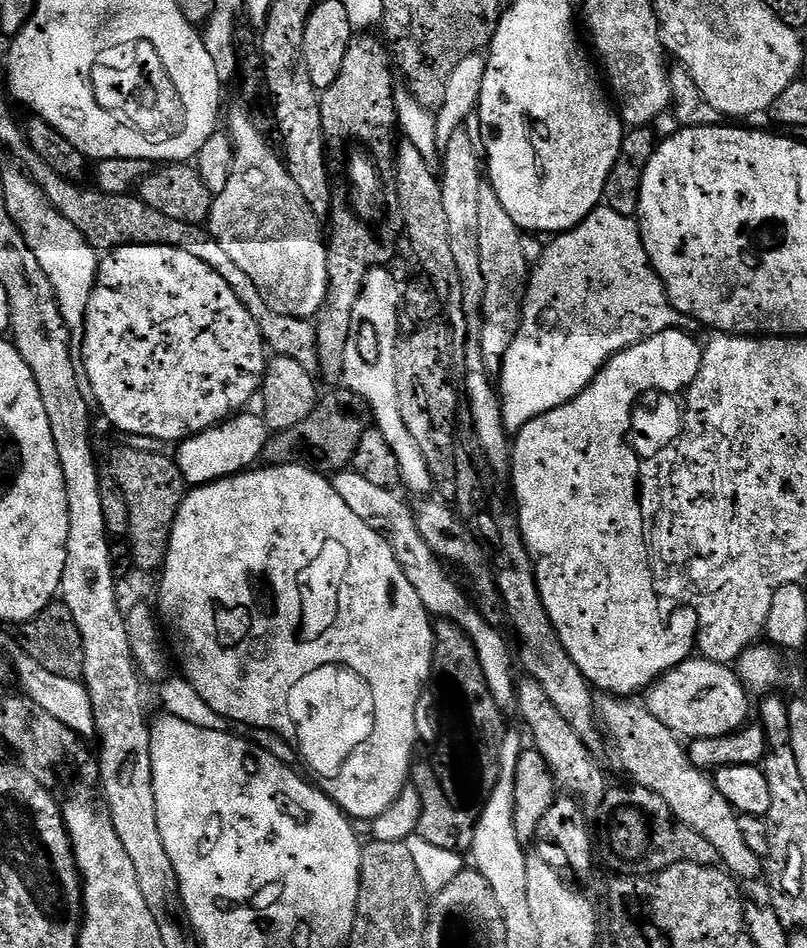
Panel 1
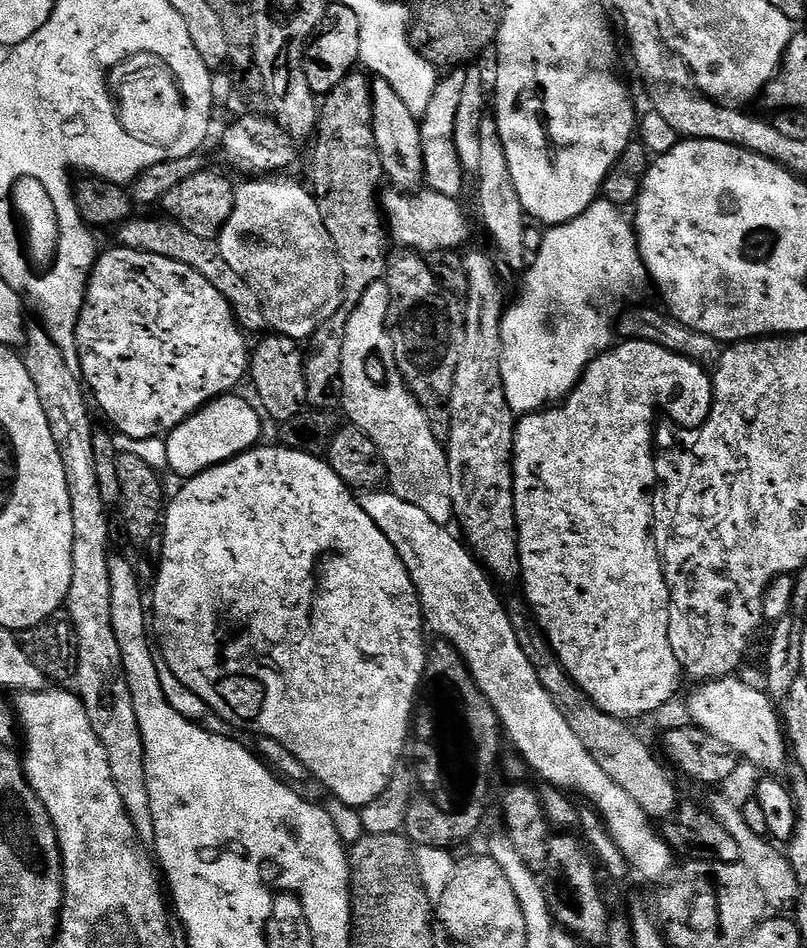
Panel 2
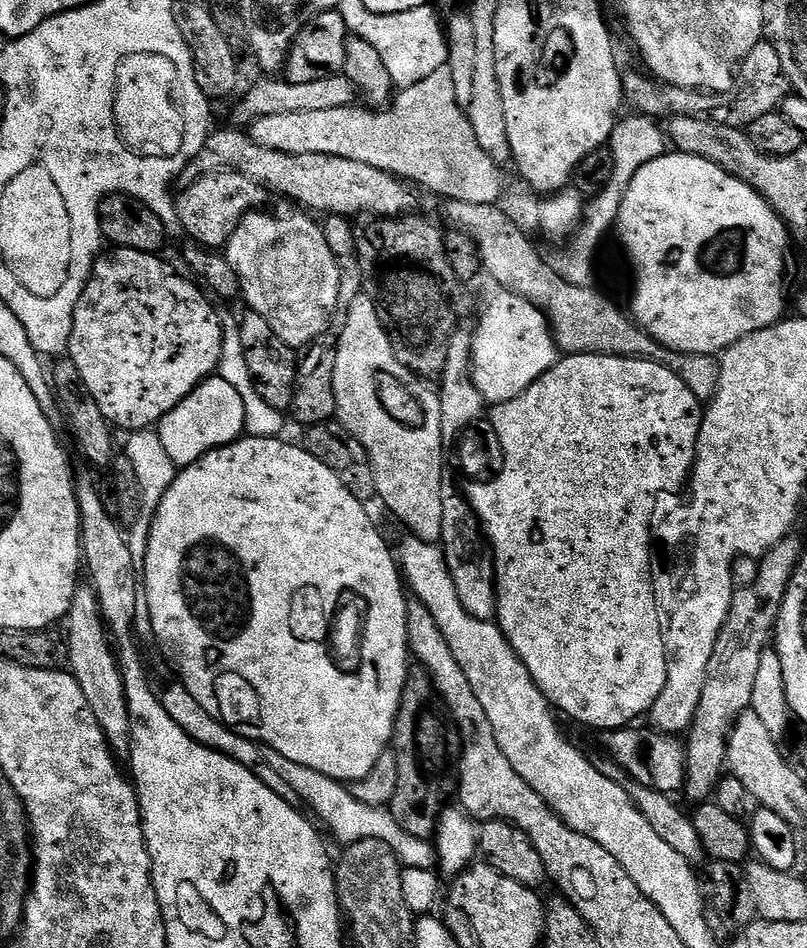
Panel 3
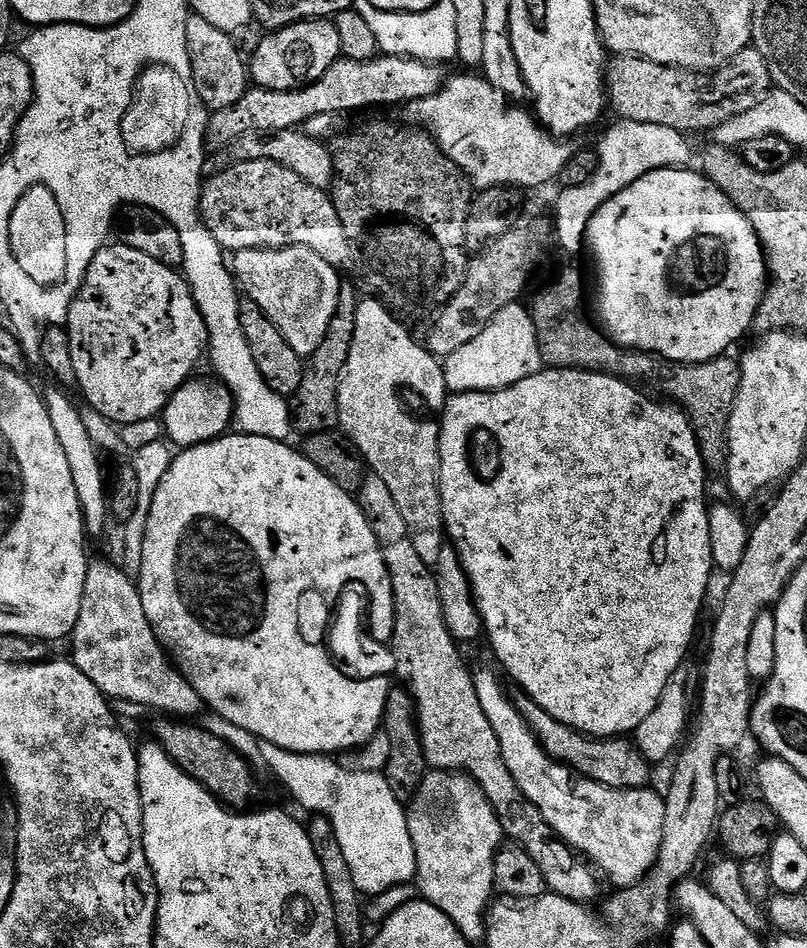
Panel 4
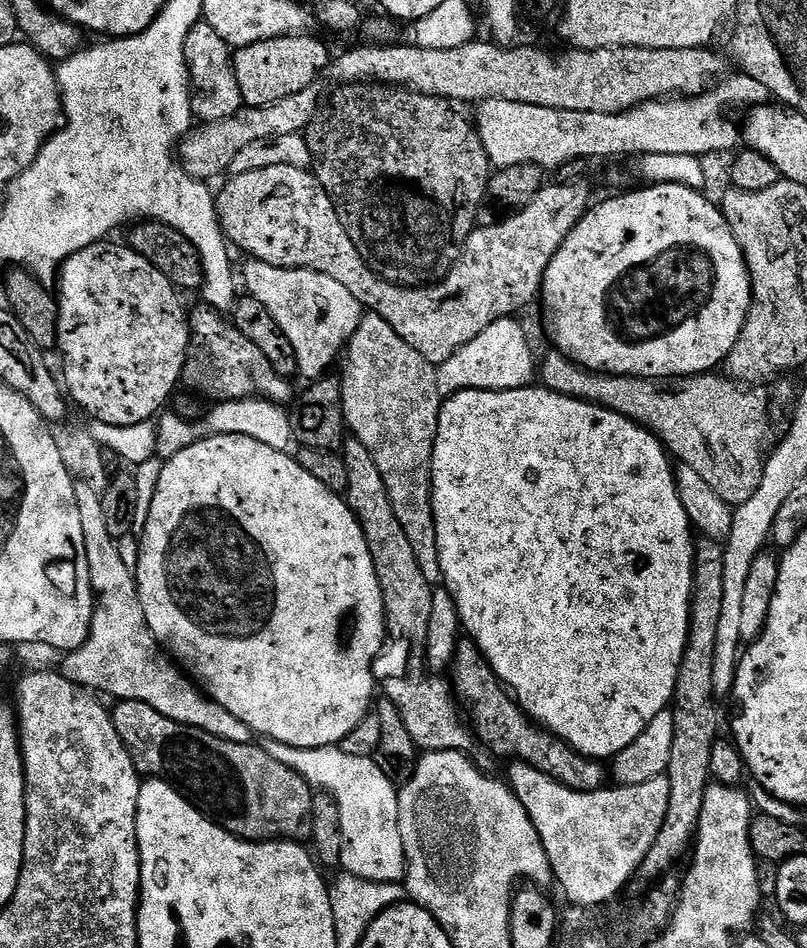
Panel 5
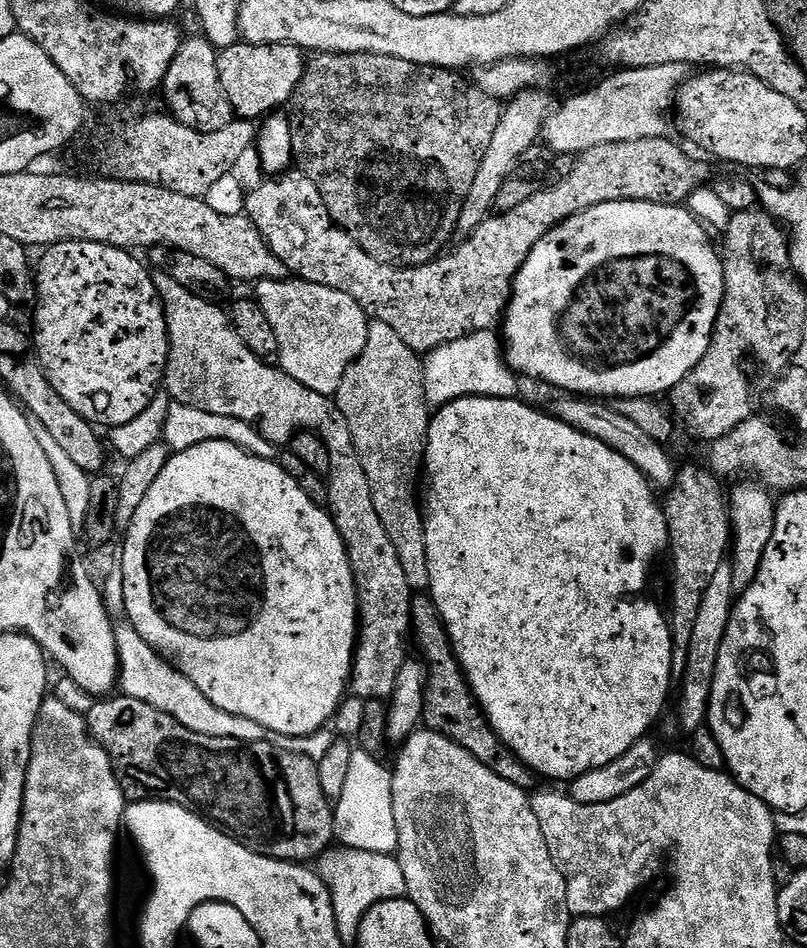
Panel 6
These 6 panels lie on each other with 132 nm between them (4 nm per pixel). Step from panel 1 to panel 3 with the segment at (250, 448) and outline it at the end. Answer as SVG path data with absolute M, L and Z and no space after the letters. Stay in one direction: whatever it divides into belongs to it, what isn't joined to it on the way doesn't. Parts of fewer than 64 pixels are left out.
M218 374L208 377L186 398L167 412L156 426L157 434L178 468L188 467L206 453L239 439L244 432L245 403L230 382Z

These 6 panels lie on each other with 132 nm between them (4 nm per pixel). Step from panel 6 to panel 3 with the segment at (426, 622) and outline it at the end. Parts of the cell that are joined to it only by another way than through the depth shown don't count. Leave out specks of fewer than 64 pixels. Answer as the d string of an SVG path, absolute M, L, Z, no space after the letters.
M629 726L627 728L617 728L609 731L607 755L616 761L616 765L627 774L631 780L636 780L639 784L647 788L653 788L655 792L666 792L676 794L684 787L686 770L688 769L688 749L685 741L680 736L672 736L669 732L658 732L651 726L636 728L640 726Z

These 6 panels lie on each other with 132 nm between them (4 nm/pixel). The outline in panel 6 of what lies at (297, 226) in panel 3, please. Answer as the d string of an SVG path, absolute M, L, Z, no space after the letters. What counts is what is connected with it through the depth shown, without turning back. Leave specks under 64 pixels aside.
M299 278L261 280L255 288L254 299L266 314L270 326L274 326L274 335L278 338L279 367L290 374L290 378L302 382L302 386L310 386L310 390L318 390L318 394L323 396L335 397L338 386L342 386L346 370L350 370L362 350L366 350L370 317L364 313L362 306L358 306L350 294L342 294L342 290Z

